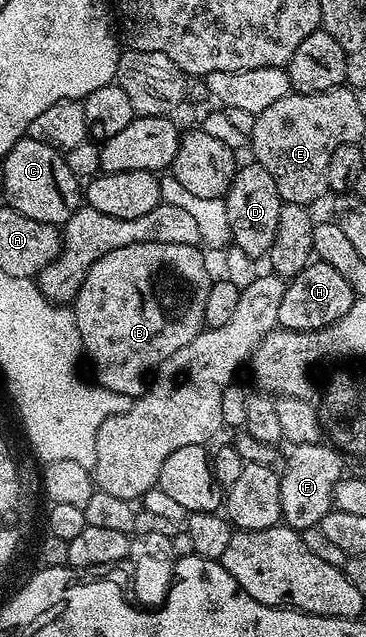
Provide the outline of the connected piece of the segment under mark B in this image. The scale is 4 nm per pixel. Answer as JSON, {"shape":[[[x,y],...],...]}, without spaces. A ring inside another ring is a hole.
{"shape":[[[138,242],[130,246],[122,246],[122,250],[110,250],[110,254],[98,258],[98,262],[94,262],[94,266],[90,266],[90,270],[86,274],[86,278],[82,282],[82,286],[70,307],[78,326],[83,355],[86,360],[92,363],[92,368],[96,371],[96,376],[94,376],[95,383],[102,385],[106,390],[114,390],[118,394],[139,398],[148,391],[150,377],[161,364],[166,362],[166,358],[170,358],[170,354],[182,350],[182,346],[186,346],[186,342],[193,340],[202,331],[205,327],[206,294],[210,290],[213,277],[211,275],[208,276],[208,264],[204,261],[204,256],[199,252],[200,250],[197,245],[183,244],[182,242]]]}

